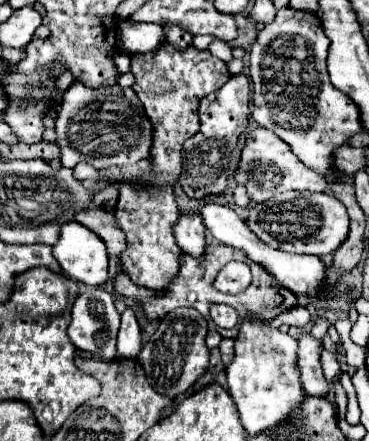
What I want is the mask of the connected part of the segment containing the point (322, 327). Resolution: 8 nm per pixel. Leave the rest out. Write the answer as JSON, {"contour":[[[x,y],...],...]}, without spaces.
{"contour":[[[318,316],[318,318],[314,320],[314,326],[312,326],[312,332],[310,332],[310,334],[314,334],[314,338],[322,340],[322,338],[326,336],[330,326],[332,326],[332,322],[330,322],[328,318],[320,318],[320,316]]]}

